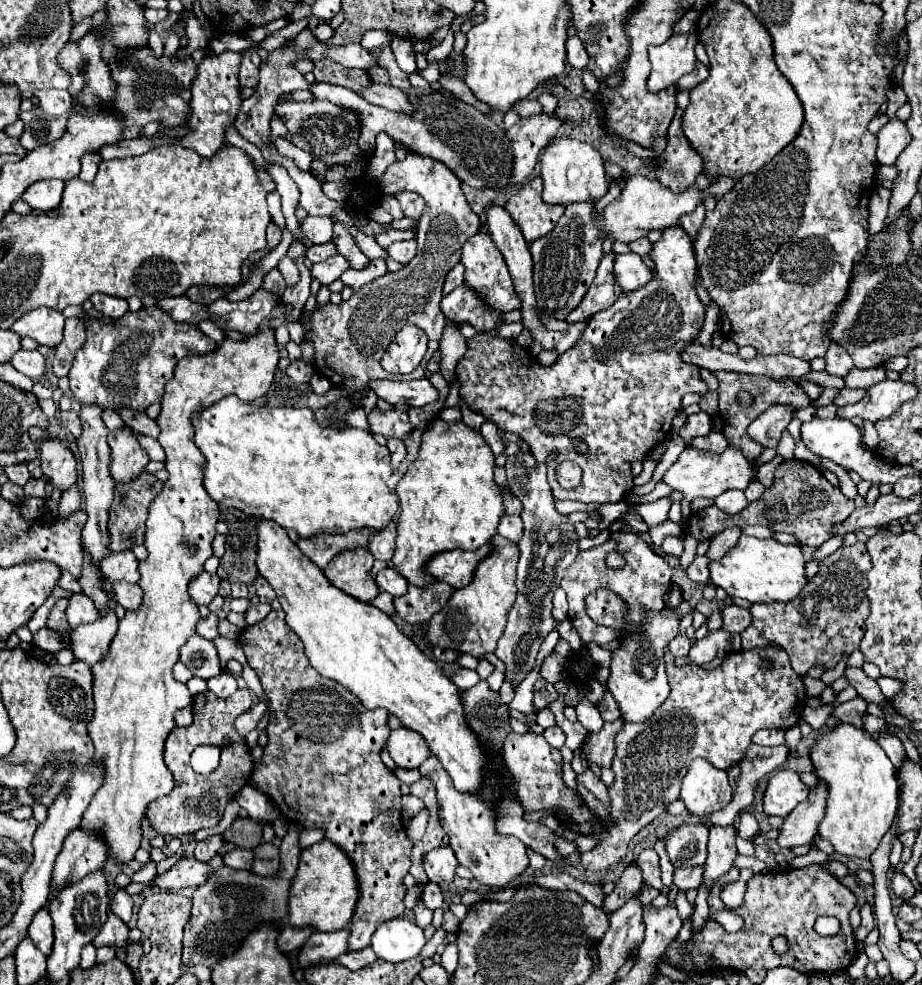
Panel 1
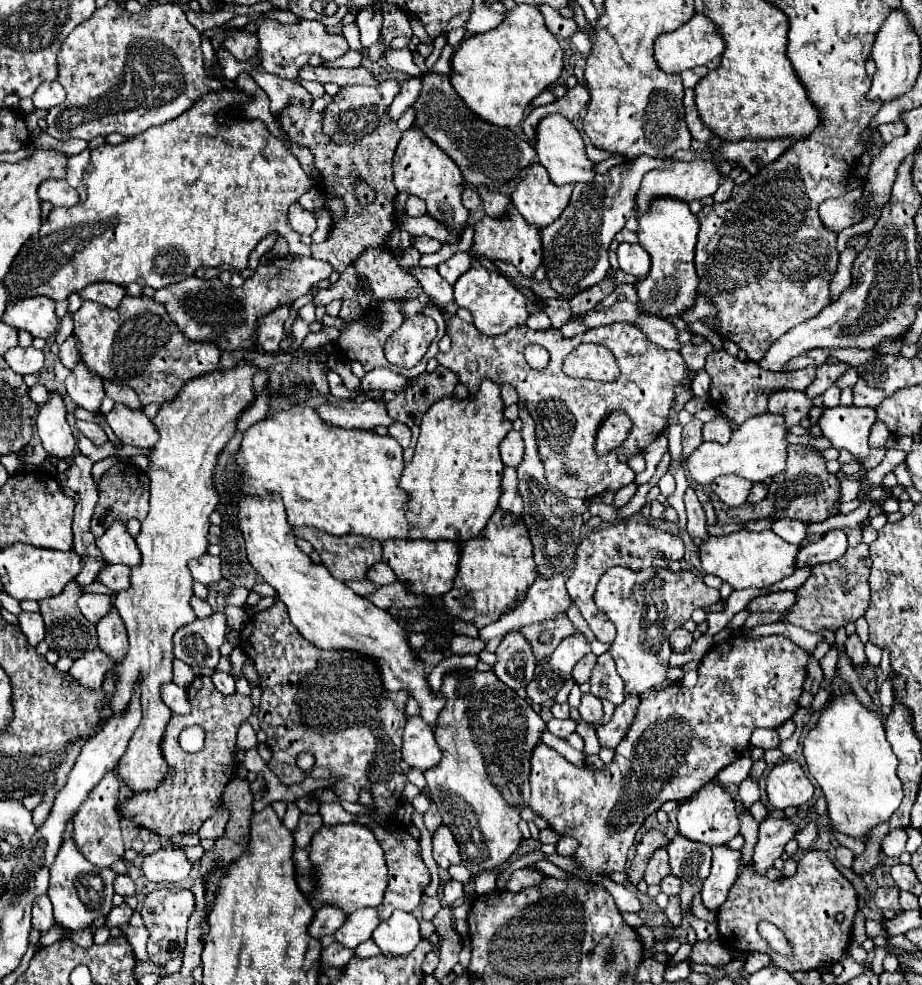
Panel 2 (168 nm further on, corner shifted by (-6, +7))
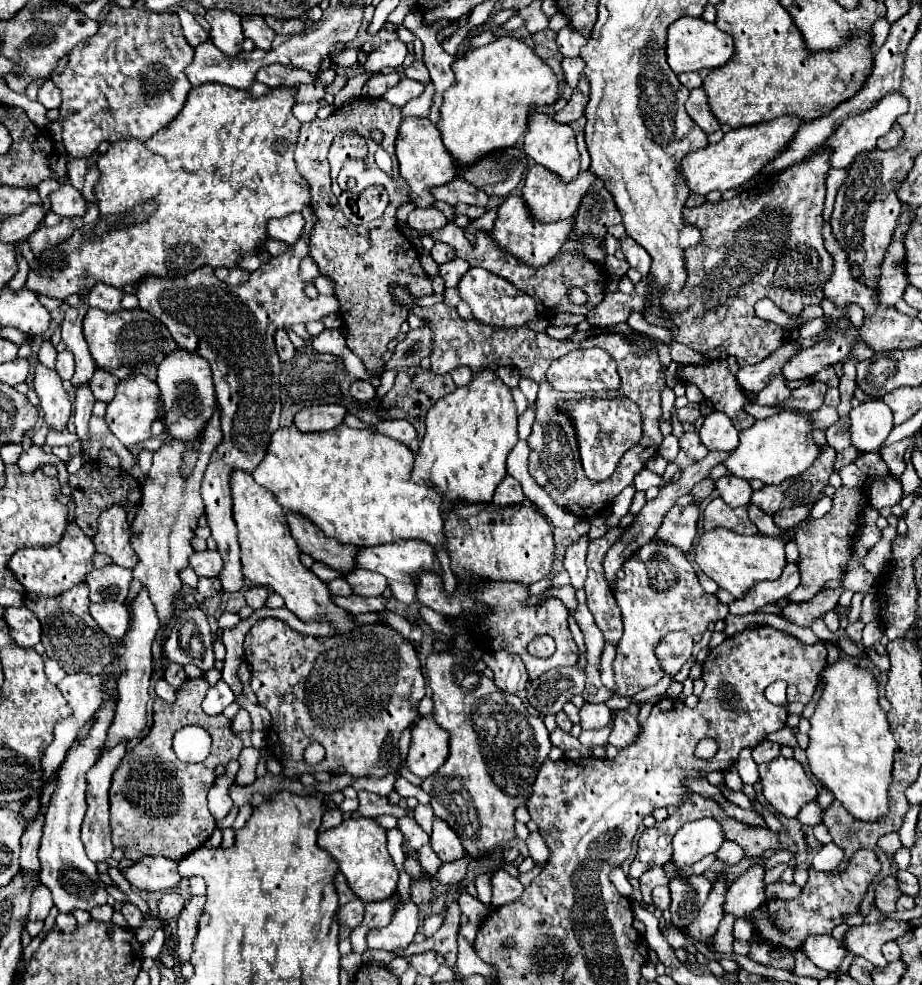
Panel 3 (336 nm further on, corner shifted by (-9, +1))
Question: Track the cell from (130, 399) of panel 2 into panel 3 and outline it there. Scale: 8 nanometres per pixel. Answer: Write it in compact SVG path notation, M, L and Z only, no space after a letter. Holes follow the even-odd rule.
M97 370L97 374L93 374L91 392L97 400L107 404L115 398L117 384L119 384L119 378L113 378L113 374L105 374L105 370Z

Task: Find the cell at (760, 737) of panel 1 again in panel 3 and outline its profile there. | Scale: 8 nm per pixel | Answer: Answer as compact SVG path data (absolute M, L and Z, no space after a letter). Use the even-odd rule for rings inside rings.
M761 740L761 742L753 748L753 760L755 760L757 764L761 764L761 762L771 762L771 760L775 760L779 754L781 754L781 752L779 752L779 744L769 742L769 740Z

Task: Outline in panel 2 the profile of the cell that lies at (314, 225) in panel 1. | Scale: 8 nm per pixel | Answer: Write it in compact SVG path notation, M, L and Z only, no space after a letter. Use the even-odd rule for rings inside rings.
M298 202L290 204L290 208L288 208L288 222L290 222L290 226L298 234L310 236L316 230L316 218L314 218L314 214L308 212L306 208L302 208Z

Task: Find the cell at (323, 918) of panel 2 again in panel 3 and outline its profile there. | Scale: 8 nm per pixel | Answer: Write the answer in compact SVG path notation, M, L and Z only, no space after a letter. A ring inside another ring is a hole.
M351 900L347 904L341 904L337 910L337 924L347 926L347 928L357 928L363 920L363 902L361 900Z

